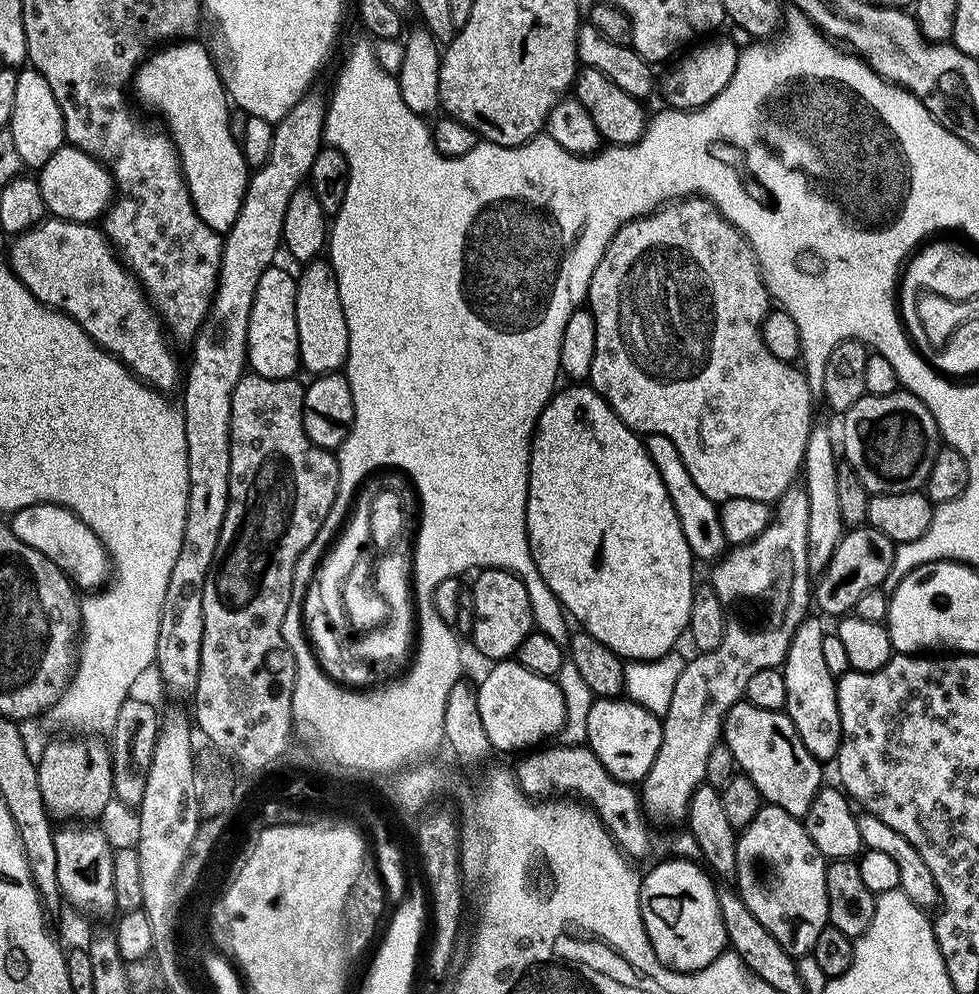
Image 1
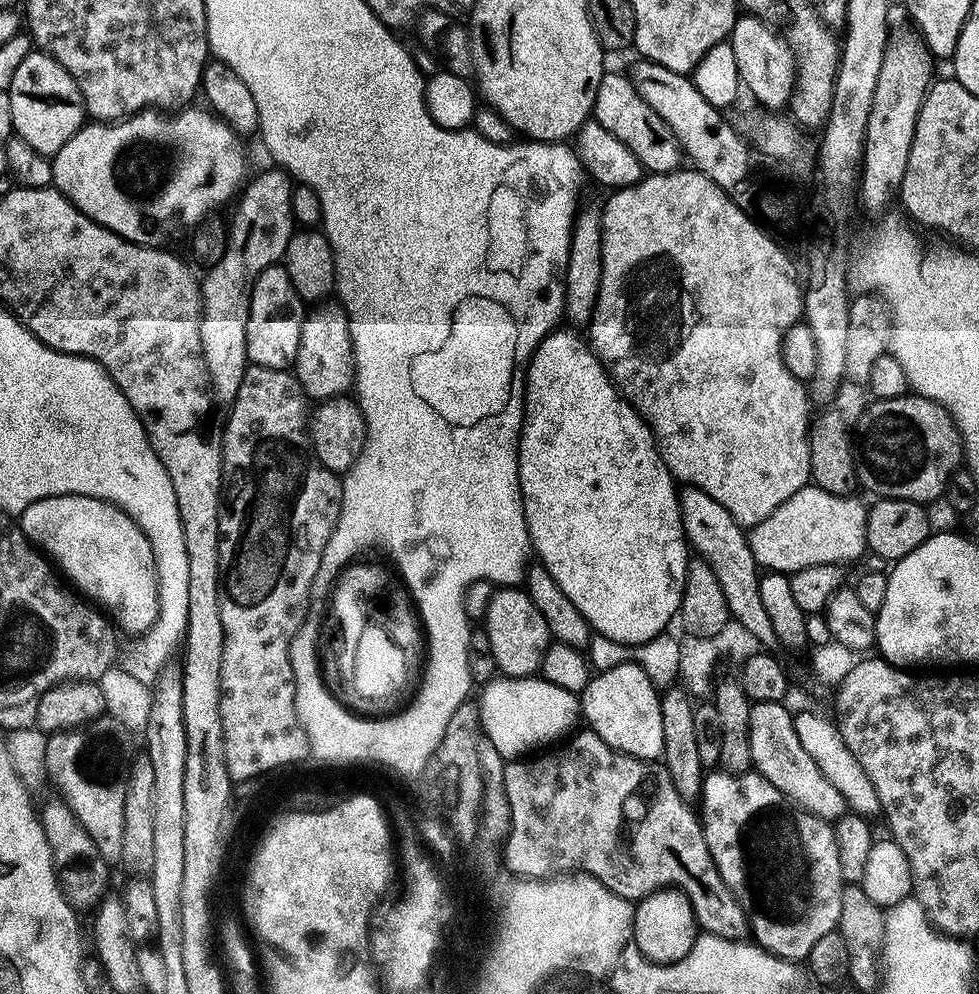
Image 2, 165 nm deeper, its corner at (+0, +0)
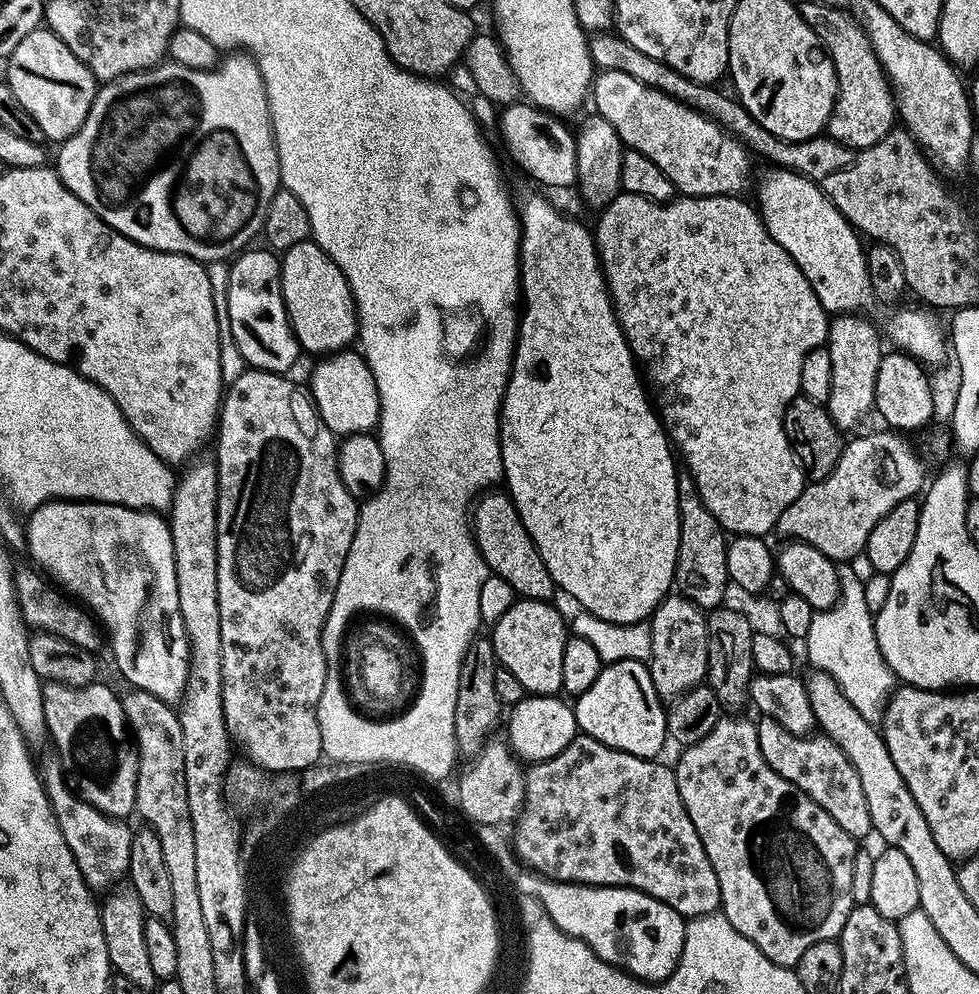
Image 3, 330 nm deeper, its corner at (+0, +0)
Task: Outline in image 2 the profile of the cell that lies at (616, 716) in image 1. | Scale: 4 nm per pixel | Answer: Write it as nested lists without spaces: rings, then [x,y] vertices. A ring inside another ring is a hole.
[[[619,664],[605,672],[596,672],[589,679],[582,693],[582,716],[587,727],[602,738],[611,748],[625,752],[628,756],[637,756],[639,760],[659,761],[664,755],[662,738],[662,710],[656,685],[650,682],[646,670],[637,664]]]

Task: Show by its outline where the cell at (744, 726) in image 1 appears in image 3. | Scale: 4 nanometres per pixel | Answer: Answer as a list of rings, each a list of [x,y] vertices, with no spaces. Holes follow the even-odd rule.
[[[760,716],[755,725],[762,758],[770,762],[770,770],[774,770],[774,774],[782,774],[786,782],[798,786],[798,790],[818,802],[818,806],[822,806],[822,810],[826,810],[826,814],[830,814],[830,818],[834,818],[846,834],[857,838],[873,835],[870,809],[866,806],[862,782],[858,782],[858,770],[854,770],[850,758],[846,758],[844,751],[830,737],[823,734],[792,734],[786,726],[778,726],[778,722],[769,716]]]

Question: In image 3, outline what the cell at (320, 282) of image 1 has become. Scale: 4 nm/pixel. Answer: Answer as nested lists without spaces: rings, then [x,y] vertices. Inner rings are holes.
[[[345,350],[317,359],[315,363],[310,395],[316,405],[316,413],[321,416],[322,422],[329,427],[333,436],[343,438],[359,432],[371,433],[380,423],[380,399],[374,374],[363,355],[356,350]]]

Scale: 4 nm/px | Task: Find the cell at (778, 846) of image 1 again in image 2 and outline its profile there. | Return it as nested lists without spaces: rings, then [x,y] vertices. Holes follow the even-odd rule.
[[[723,770],[709,771],[704,778],[704,789],[700,791],[698,812],[702,817],[706,846],[714,858],[716,869],[722,874],[726,886],[736,895],[736,901],[740,903],[742,910],[747,914],[750,932],[754,937],[755,943],[759,944],[767,952],[772,953],[772,955],[779,956],[781,960],[790,960],[793,962],[807,961],[814,942],[818,942],[818,938],[822,938],[822,934],[830,934],[831,932],[837,931],[840,922],[842,890],[844,889],[846,881],[842,874],[842,866],[840,865],[835,827],[827,820],[819,820],[814,814],[800,811],[791,800],[785,798],[782,790],[775,788],[766,777],[760,775],[755,770],[749,770],[739,774],[733,774]]]

